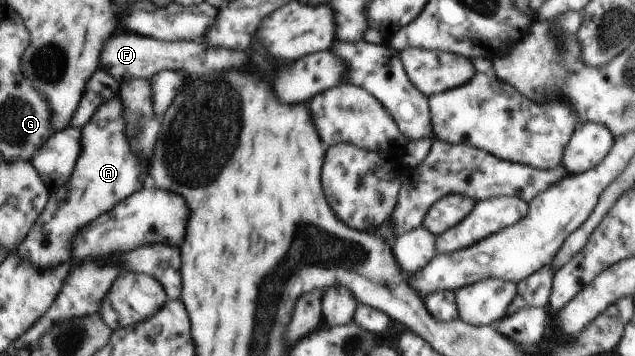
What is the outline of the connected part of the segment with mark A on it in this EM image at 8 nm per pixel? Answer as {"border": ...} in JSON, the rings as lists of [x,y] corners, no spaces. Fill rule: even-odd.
{"border":[[[117,97],[101,105],[101,109],[97,109],[97,117],[81,128],[81,151],[74,167],[73,181],[62,185],[53,197],[49,197],[49,207],[44,209],[45,217],[37,221],[37,229],[32,229],[17,248],[17,256],[33,261],[33,265],[41,265],[43,269],[69,261],[73,255],[73,237],[85,225],[101,213],[107,213],[137,189],[143,189],[145,167],[135,161],[135,155],[125,141],[125,133],[123,107]]]}

